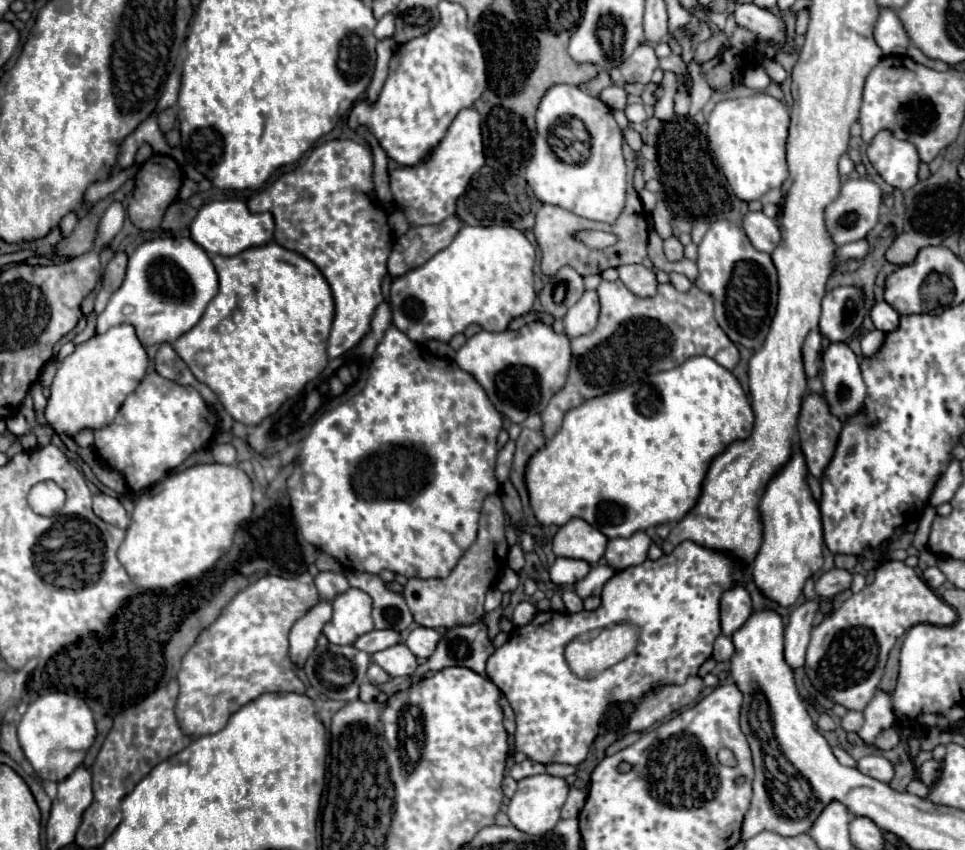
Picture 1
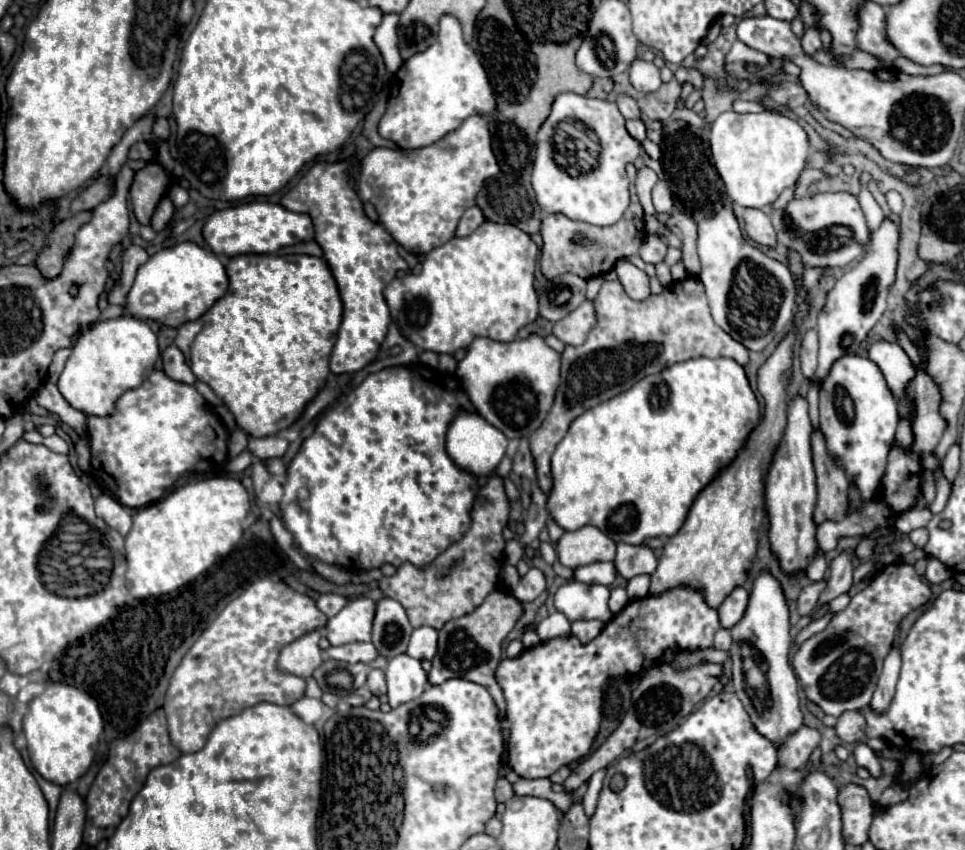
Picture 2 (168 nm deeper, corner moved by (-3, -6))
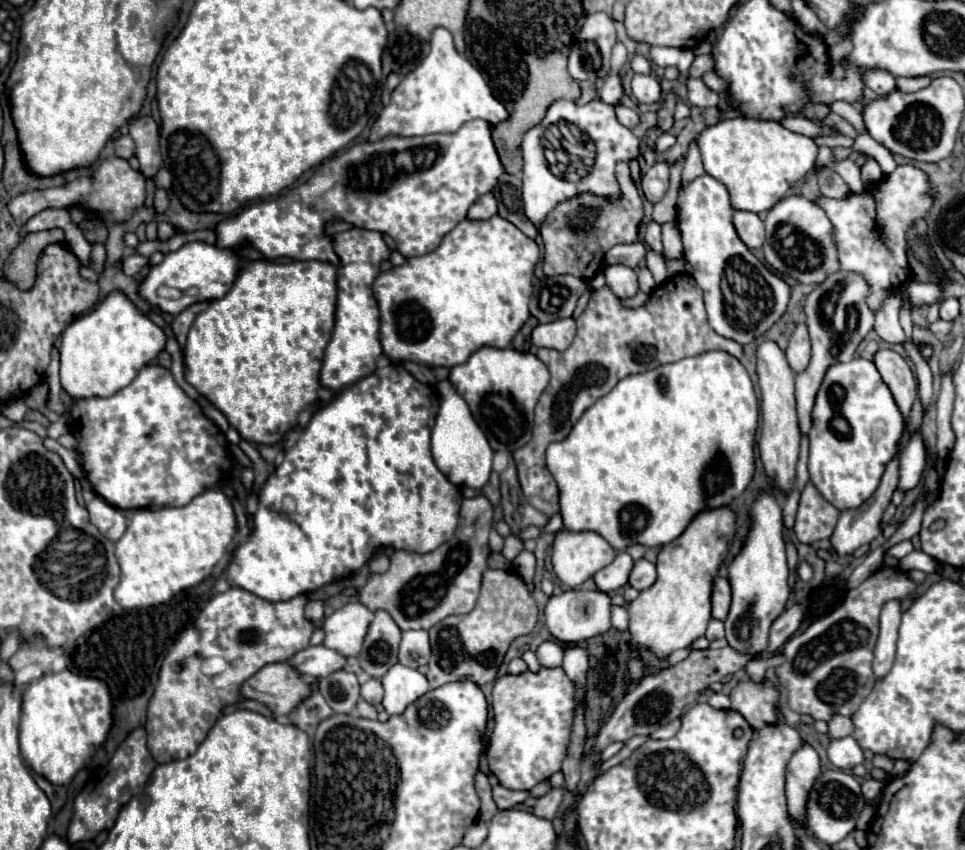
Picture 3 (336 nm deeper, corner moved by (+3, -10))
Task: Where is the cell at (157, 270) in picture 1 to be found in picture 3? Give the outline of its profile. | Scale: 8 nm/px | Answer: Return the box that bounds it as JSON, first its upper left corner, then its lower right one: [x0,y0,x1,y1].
[137,243,239,315]

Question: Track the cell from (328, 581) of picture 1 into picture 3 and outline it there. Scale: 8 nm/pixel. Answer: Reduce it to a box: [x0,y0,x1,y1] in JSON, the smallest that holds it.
[305,601,325,621]

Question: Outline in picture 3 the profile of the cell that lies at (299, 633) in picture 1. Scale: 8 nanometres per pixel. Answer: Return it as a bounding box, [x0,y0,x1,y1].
[241,661,313,717]

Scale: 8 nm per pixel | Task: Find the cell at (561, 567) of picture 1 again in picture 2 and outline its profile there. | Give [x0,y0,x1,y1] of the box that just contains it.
[575,561,617,587]

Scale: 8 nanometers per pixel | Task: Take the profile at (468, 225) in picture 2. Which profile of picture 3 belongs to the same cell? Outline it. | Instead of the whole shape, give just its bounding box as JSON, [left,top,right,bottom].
[467,193,497,221]

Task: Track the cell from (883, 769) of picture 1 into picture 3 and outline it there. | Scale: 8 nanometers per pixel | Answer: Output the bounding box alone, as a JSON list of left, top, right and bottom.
[827,737,863,771]

